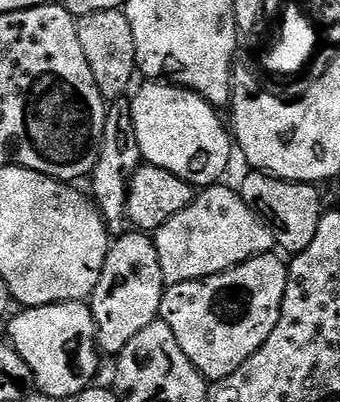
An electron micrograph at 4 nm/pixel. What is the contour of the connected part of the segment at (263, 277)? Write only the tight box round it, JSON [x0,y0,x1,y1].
[159,254,288,380]

